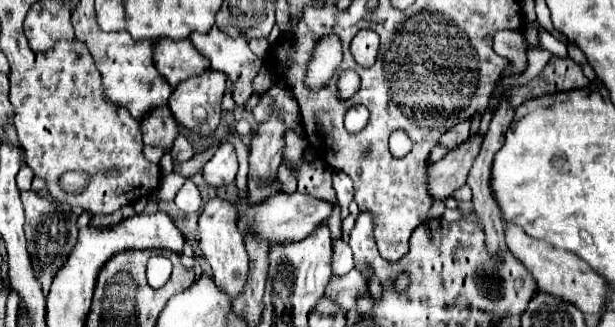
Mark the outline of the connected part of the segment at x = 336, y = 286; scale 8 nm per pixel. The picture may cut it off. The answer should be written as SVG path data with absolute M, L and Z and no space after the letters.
M352 269L350 273L342 277L332 277L328 281L328 289L324 289L324 297L336 301L344 311L350 311L356 307L358 299L368 291L368 285L362 279L362 273Z

